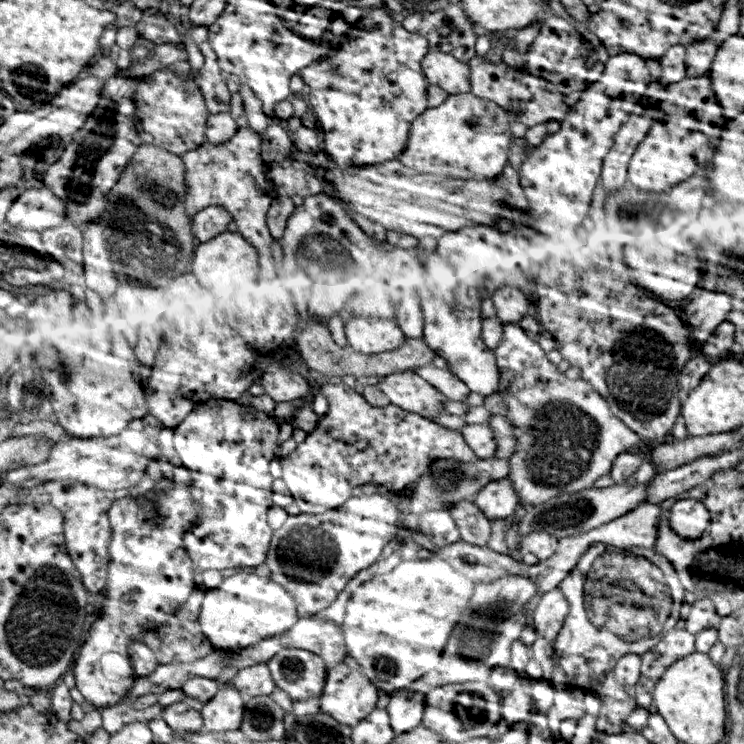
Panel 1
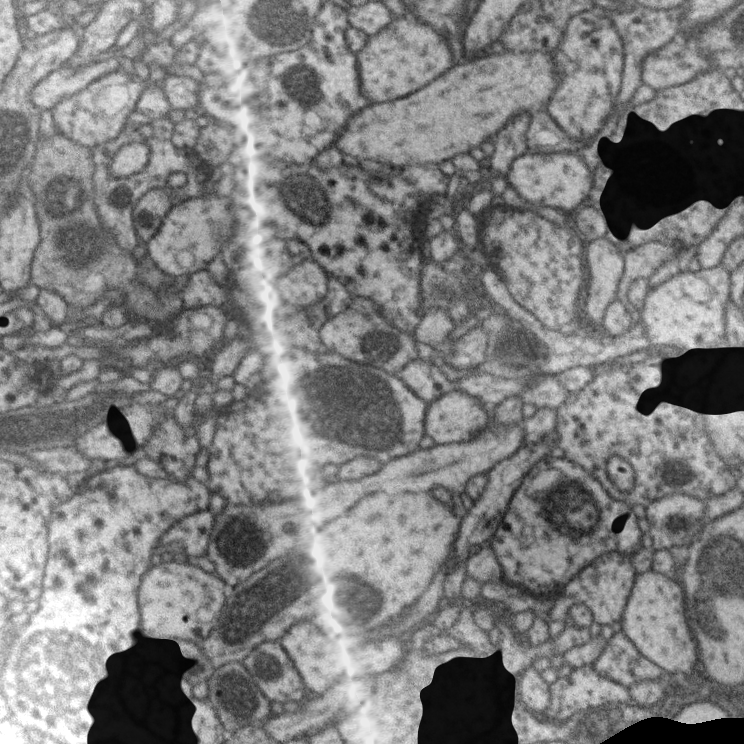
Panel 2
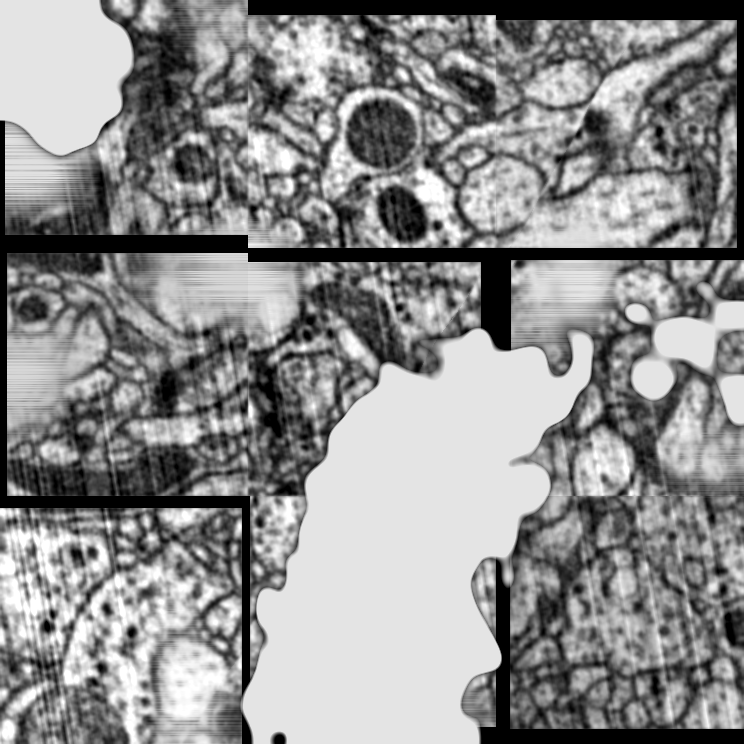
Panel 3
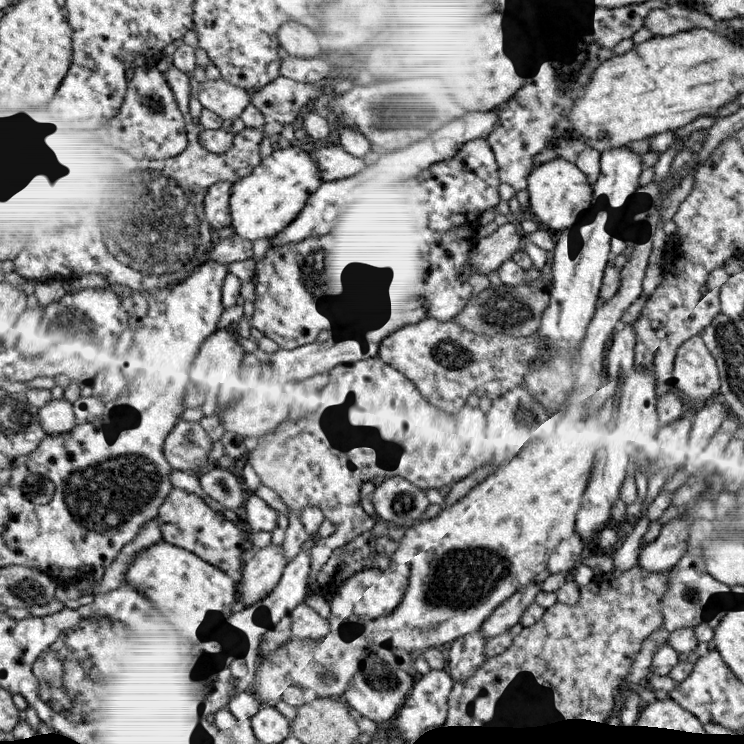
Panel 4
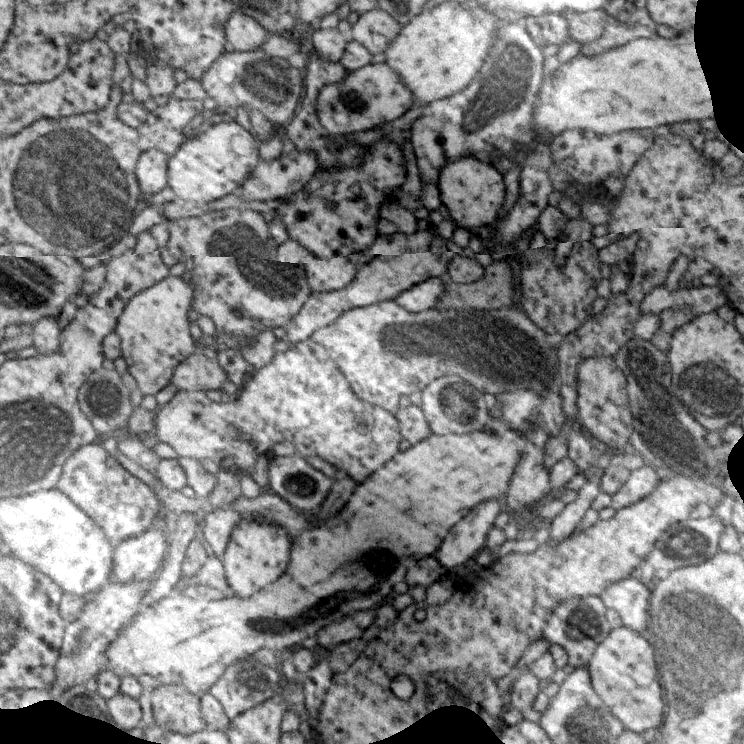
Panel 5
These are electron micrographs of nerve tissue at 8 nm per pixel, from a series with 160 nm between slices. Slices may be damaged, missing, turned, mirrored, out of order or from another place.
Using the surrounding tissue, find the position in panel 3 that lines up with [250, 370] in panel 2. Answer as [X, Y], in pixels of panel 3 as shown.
[287, 460]

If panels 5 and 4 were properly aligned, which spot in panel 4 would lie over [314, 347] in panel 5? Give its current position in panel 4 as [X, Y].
[380, 369]

